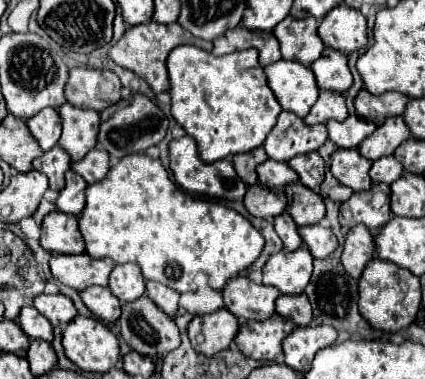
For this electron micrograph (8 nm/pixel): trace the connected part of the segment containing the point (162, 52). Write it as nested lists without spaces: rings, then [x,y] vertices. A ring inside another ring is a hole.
[[[149,22],[149,24],[137,24],[131,30],[127,30],[123,34],[123,38],[109,50],[109,56],[115,64],[135,72],[137,76],[141,76],[143,80],[149,82],[149,86],[153,88],[155,94],[169,90],[169,76],[167,76],[167,66],[165,60],[169,56],[169,52],[181,44],[193,44],[199,46],[203,50],[211,50],[213,44],[201,38],[195,38],[191,32],[187,32],[183,26],[179,24],[157,24],[157,22]]]

